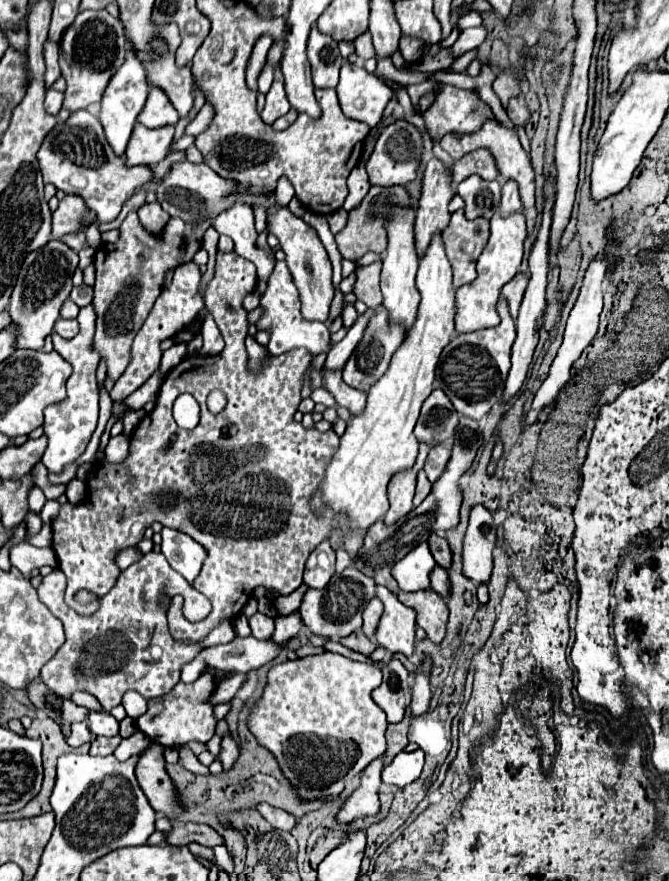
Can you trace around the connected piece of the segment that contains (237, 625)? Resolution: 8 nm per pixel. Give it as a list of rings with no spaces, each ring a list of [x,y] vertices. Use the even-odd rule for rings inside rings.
[[[240,614],[240,618],[236,618],[236,620],[232,620],[232,626],[234,626],[236,636],[240,636],[240,638],[246,638],[246,636],[252,634],[250,626],[248,626],[248,620],[246,620],[244,614]]]

